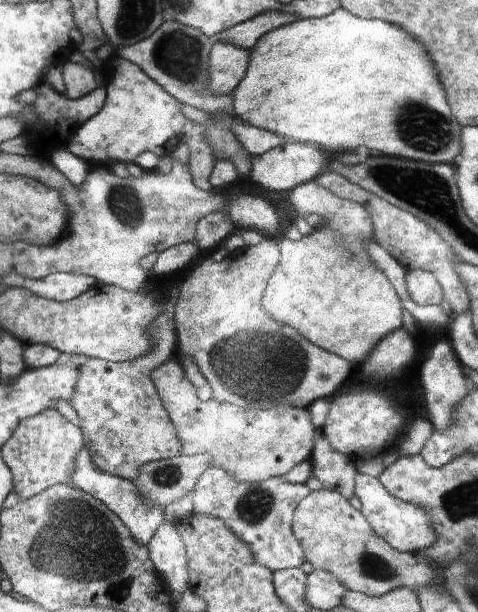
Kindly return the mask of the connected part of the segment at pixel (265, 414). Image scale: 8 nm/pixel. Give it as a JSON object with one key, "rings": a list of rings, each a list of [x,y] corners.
{"rings":[[[177,356],[154,369],[153,382],[162,404],[178,427],[185,454],[208,453],[214,461],[213,467],[224,468],[238,482],[254,484],[285,475],[297,463],[309,459],[313,451],[314,425],[311,425],[308,409],[289,406],[243,409],[215,399],[202,402]]]}

